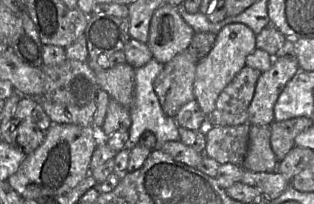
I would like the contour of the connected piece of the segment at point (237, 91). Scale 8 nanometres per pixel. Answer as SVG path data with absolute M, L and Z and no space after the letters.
M244 66L219 94L215 108L207 116L207 127L247 123L248 108L261 73L257 69Z

